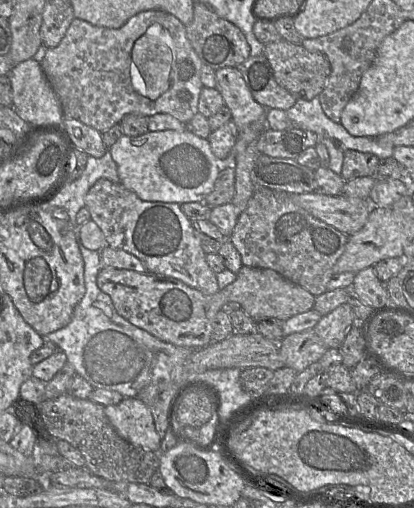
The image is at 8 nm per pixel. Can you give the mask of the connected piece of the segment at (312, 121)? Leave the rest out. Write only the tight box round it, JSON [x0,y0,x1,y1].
[285,96,394,175]

